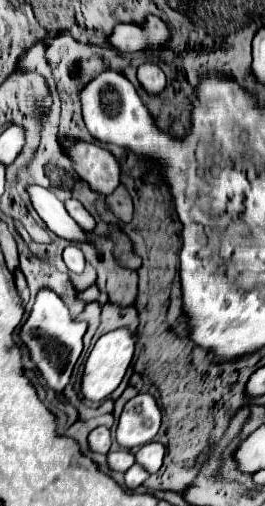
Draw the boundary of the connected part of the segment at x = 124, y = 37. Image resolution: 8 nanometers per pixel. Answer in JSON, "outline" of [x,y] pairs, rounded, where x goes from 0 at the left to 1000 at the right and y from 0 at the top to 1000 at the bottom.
{"outline":[[[555,34],[540,53],[442,45],[426,53],[426,65],[404,73],[404,85],[442,101],[509,105],[577,89],[623,89],[630,77],[638,57],[623,57],[623,45],[592,34]]]}

